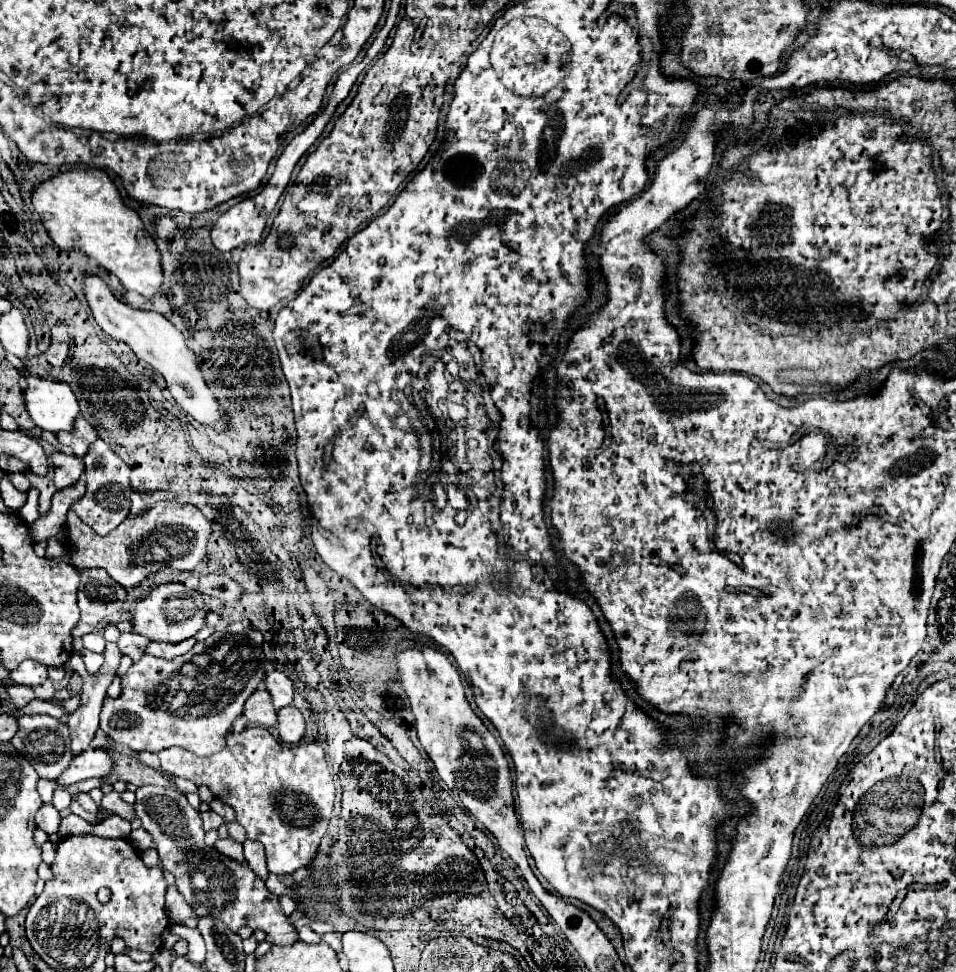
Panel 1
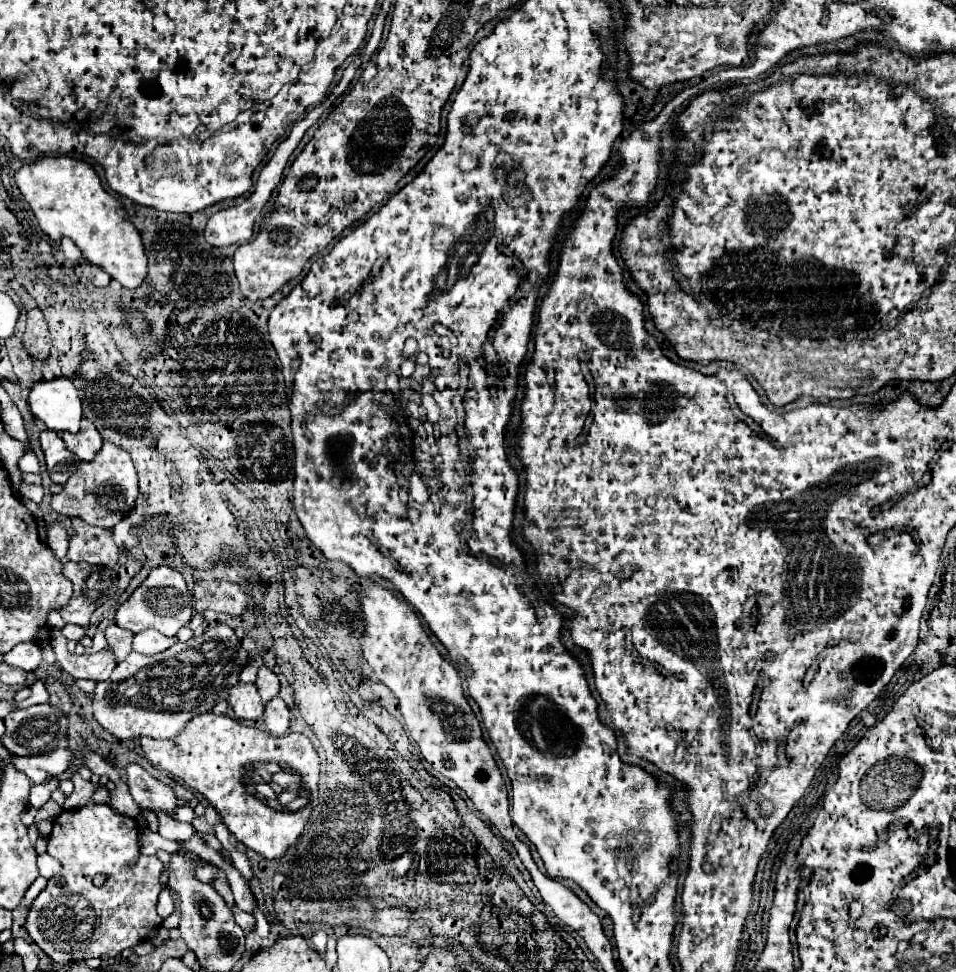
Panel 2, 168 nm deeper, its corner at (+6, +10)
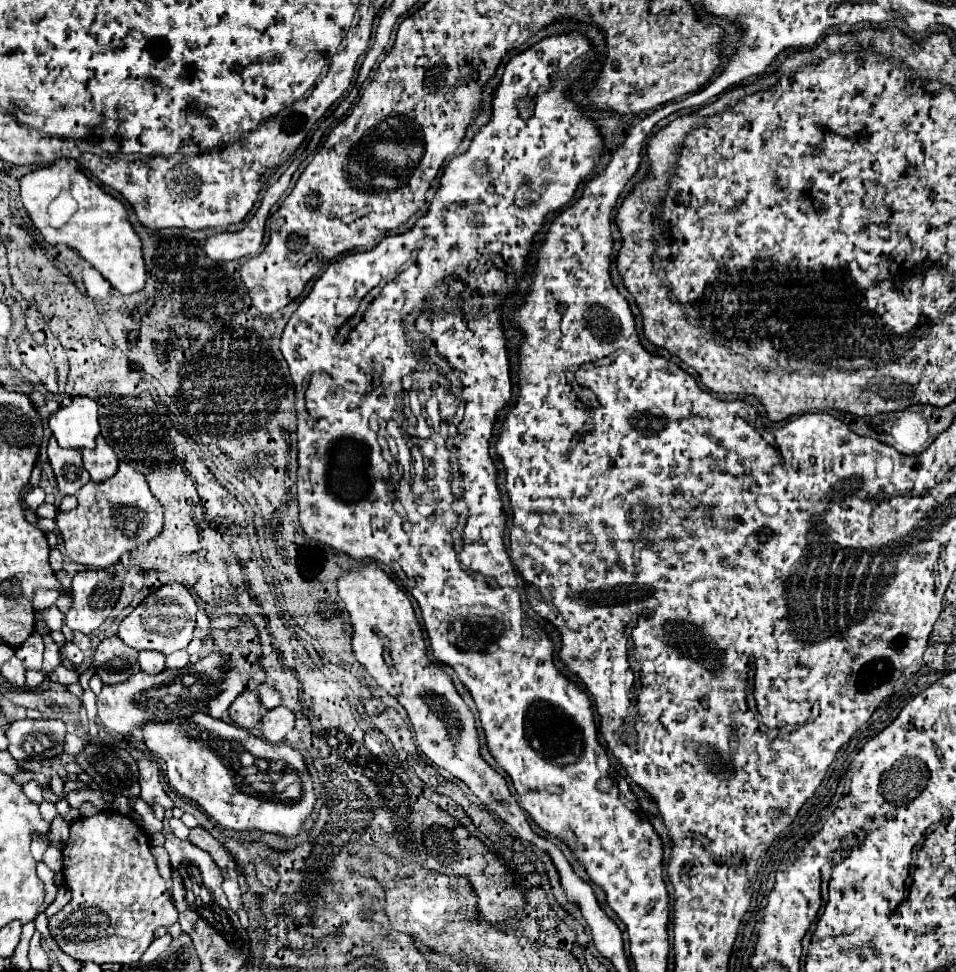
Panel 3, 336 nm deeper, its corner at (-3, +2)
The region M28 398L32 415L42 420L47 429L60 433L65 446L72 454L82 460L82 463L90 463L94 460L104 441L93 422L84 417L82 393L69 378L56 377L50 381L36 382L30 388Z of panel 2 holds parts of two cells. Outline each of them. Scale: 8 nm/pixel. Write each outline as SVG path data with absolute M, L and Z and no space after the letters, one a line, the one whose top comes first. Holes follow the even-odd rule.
M69 378L36 382L28 396L30 411L54 432L77 433L84 418L82 393Z
M85 417L82 419L82 423L80 423L79 432L74 434L62 432L60 435L63 442L65 442L65 446L79 460L82 460L82 463L92 462L104 444L99 430L93 425L93 422L90 422Z

